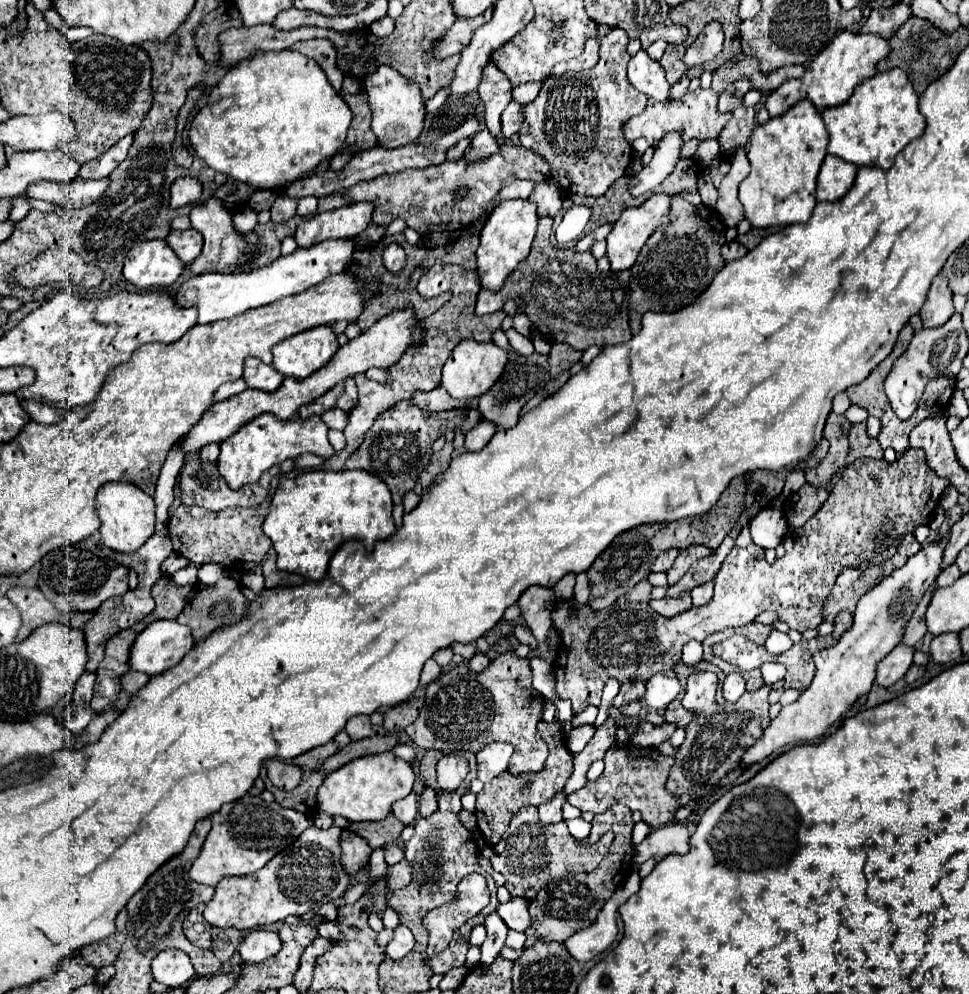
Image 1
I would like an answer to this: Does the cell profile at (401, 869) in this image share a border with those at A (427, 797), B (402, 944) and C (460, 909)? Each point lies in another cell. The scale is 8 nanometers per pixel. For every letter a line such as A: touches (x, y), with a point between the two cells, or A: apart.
A: apart
B: apart
C: apart

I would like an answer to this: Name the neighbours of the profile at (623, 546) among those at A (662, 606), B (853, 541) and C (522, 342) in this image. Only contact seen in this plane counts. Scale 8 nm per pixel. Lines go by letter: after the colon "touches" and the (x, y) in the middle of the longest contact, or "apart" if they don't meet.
A: apart
B: touches (601, 609)
C: apart

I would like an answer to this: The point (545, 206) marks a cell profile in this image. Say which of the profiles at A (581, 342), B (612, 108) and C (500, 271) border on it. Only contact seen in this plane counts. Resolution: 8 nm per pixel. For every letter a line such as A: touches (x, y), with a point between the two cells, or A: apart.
A: touches (546, 216)
B: touches (558, 185)
C: touches (536, 207)

